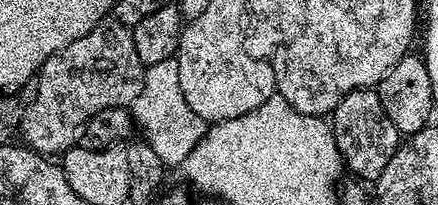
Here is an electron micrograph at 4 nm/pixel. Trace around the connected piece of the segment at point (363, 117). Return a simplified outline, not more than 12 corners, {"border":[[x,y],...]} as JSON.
{"border":[[377,90],[332,112],[345,170],[376,181],[400,145]]}

